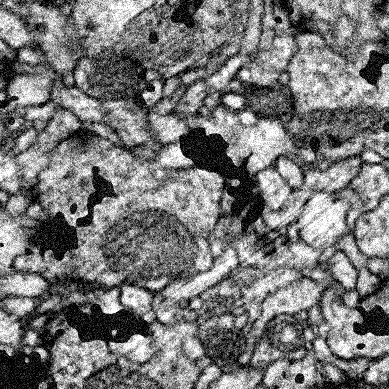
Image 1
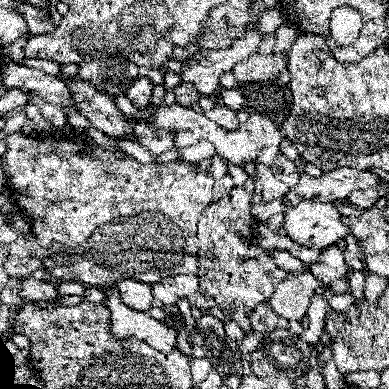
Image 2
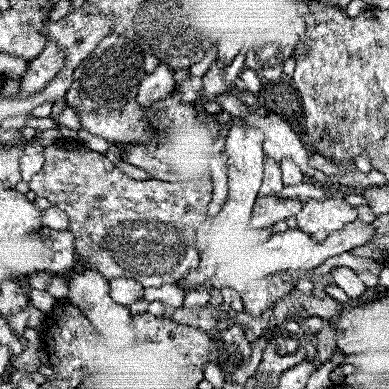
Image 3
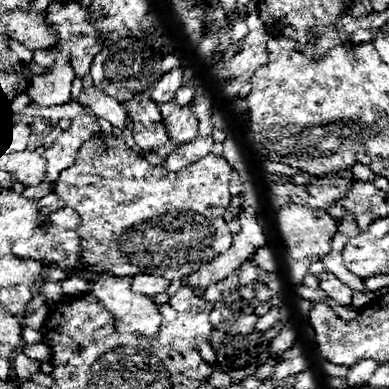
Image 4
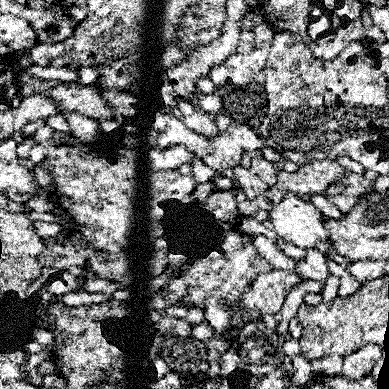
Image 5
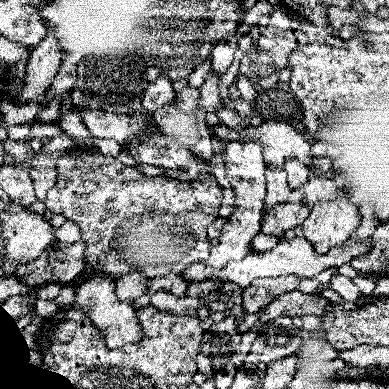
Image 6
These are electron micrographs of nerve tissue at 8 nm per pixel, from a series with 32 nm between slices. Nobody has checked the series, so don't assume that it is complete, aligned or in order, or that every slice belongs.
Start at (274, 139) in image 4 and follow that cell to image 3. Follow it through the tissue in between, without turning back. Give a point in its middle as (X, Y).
(348, 83)

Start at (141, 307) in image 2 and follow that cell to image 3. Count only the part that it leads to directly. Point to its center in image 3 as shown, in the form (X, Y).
(125, 292)

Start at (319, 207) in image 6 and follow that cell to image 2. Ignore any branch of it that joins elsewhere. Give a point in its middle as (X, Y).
(314, 222)

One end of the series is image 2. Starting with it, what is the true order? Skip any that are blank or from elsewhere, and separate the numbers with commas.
2, 5, 1, 4, 6, 3

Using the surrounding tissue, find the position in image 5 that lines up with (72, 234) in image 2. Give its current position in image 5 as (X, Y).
(115, 235)

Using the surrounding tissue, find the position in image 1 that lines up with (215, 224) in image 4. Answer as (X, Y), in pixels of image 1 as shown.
(197, 242)

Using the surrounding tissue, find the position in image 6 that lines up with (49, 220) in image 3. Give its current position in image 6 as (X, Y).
(65, 234)

